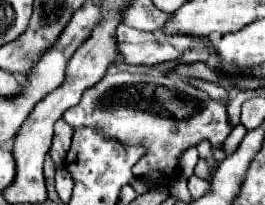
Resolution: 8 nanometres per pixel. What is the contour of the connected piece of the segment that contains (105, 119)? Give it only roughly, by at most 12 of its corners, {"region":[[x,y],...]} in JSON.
{"region":[[158,73],[100,79],[62,117],[144,145],[136,177],[174,171],[226,105]]}

